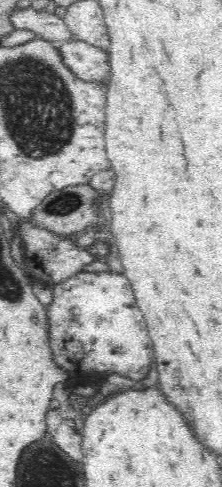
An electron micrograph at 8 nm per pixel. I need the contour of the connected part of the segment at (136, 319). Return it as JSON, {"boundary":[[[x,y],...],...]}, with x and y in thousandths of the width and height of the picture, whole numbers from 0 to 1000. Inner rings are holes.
{"boundary":[[[356,556],[293,575],[234,585],[234,618],[212,632],[216,680],[230,715],[239,715],[239,739],[279,756],[302,772],[347,776],[347,770],[428,768],[473,778],[527,760],[527,768],[590,772],[608,780],[635,780],[662,768],[671,756],[671,731],[680,723],[680,698],[662,686],[662,674],[644,665],[644,649],[626,632],[608,628],[608,612],[590,604],[590,587],[550,563],[482,556],[428,561],[410,556]]]}

